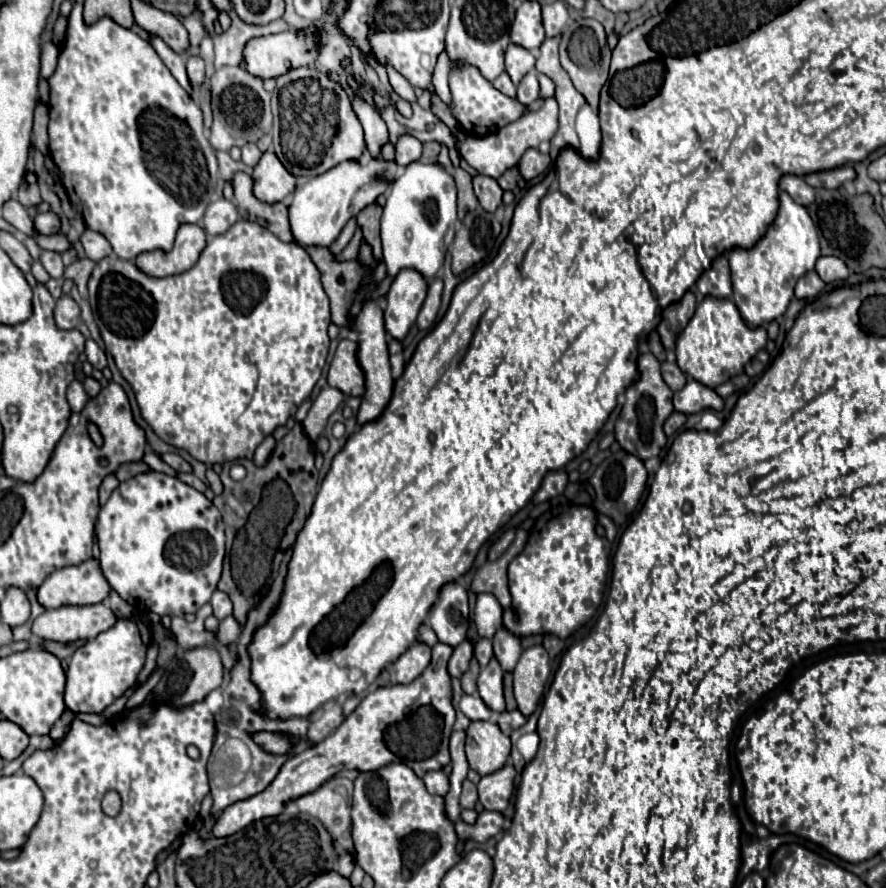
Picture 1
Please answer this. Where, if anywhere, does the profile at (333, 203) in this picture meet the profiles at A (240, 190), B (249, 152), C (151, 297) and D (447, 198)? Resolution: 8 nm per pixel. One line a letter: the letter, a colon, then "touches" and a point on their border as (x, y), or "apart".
A: touches (288, 222)
B: apart
C: touches (300, 243)
D: touches (392, 182)

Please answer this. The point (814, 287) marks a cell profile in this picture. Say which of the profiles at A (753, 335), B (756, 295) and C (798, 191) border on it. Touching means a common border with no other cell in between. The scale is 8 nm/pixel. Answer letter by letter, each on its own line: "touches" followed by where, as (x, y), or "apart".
A: apart
B: touches (799, 279)
C: apart

